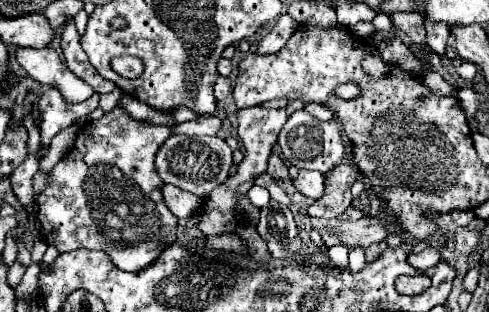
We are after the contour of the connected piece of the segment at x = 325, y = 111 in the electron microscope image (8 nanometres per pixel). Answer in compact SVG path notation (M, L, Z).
M308 103L308 105L304 107L304 111L308 111L310 115L314 115L314 117L316 117L316 119L320 119L320 121L330 121L330 109L328 109L328 107L324 107L324 105Z

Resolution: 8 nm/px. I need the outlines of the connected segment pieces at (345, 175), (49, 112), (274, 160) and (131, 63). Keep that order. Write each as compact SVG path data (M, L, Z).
M344 157L342 163L326 175L324 195L308 207L308 215L332 219L332 217L338 217L344 209L348 209L352 203L350 187L356 179L356 173L358 169L354 167L352 159Z
M50 87L46 93L42 93L38 101L42 145L48 145L58 131L70 127L76 119L92 113L99 106L99 97L98 93L94 93L82 103L68 103L58 89Z
M270 155L268 173L270 173L270 175L272 175L280 185L284 185L284 183L292 183L292 179L288 177L288 167L280 161L278 155Z
M130 55L118 57L118 59L114 57L114 59L112 59L112 65L114 65L114 69L118 71L118 75L128 77L128 79L134 79L136 75L142 73L142 61L140 61L138 57L130 57Z

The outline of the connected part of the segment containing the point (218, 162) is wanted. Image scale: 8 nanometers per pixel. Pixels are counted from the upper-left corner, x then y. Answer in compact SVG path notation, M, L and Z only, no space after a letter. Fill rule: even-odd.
M170 135L160 151L156 153L156 171L164 183L172 183L184 191L190 191L202 199L212 193L216 185L222 185L228 179L232 165L232 149L220 137L188 137L188 135Z

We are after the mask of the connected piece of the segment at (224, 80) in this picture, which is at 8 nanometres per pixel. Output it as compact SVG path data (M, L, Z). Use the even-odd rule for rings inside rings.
M218 77L216 85L214 85L214 95L216 95L216 99L218 99L218 101L224 101L230 93L232 93L230 79L228 79L228 77Z

